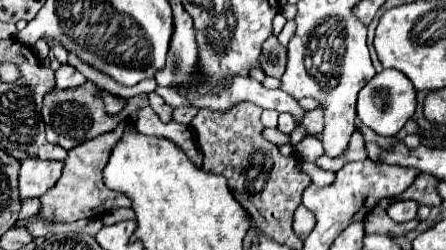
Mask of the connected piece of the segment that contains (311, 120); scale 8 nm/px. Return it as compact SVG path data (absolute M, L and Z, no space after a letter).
M310 110L310 112L306 112L302 126L308 130L308 134L320 134L322 126L324 126L322 110Z

